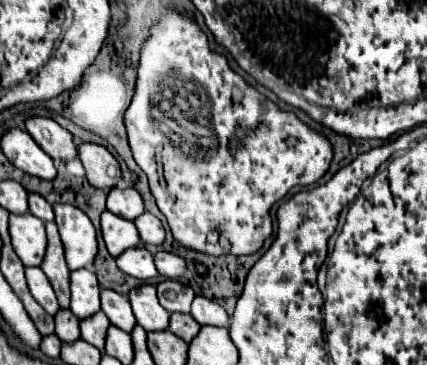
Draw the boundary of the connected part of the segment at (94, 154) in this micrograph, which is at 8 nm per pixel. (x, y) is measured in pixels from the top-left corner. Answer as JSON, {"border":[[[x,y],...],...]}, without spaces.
{"border":[[[82,143],[78,147],[78,157],[86,169],[86,179],[96,189],[110,191],[122,179],[122,171],[114,155],[96,143]]]}

